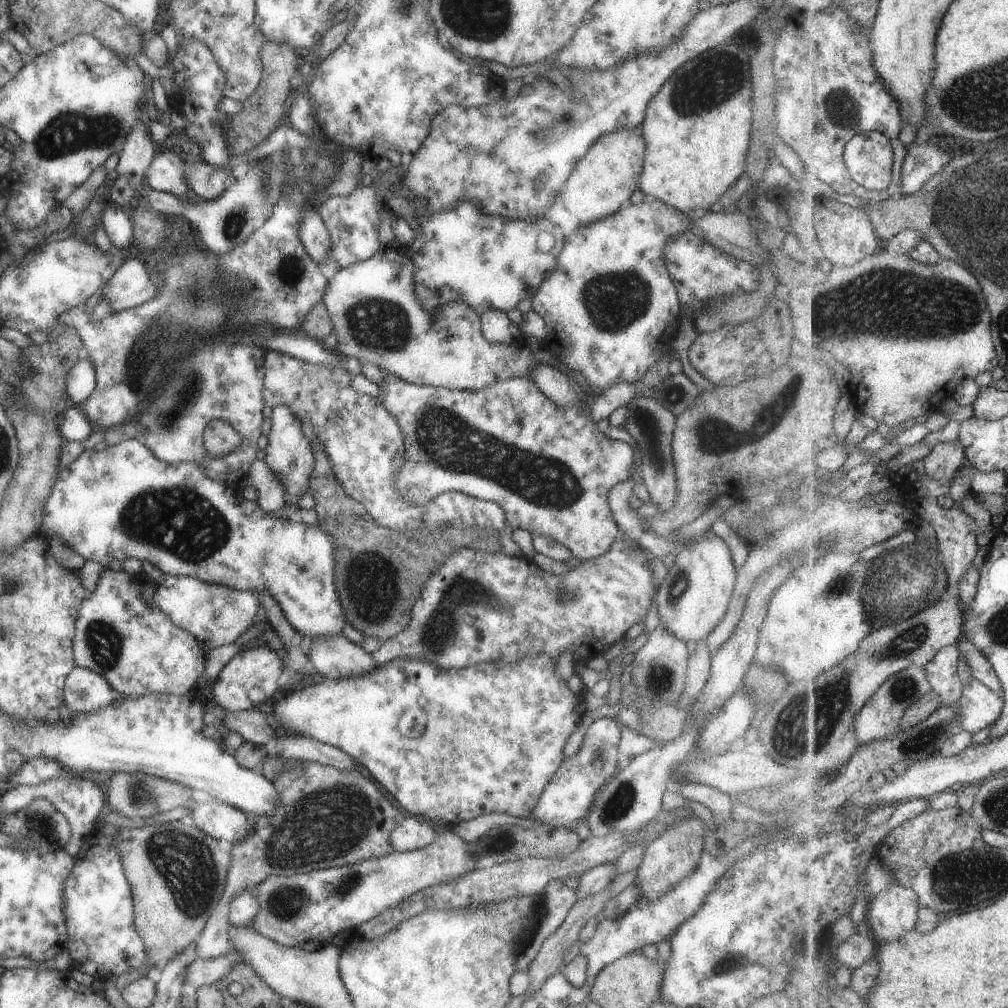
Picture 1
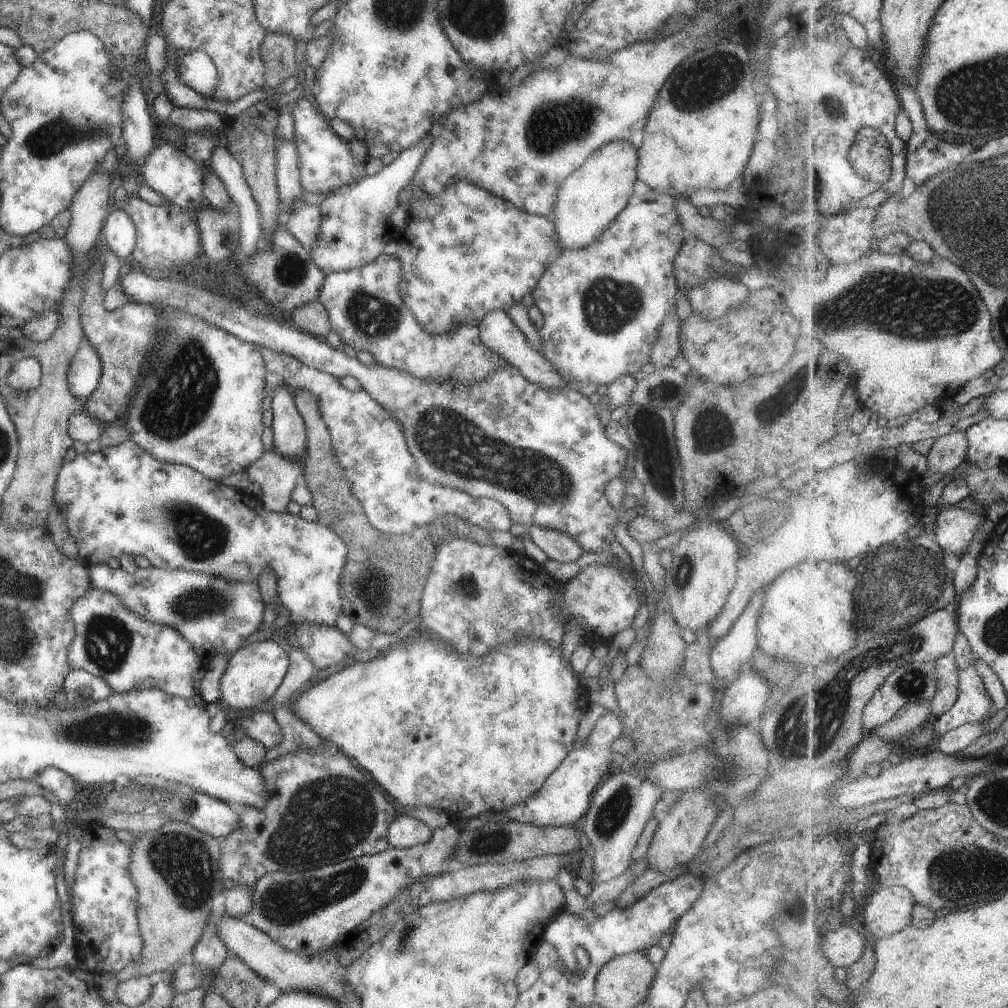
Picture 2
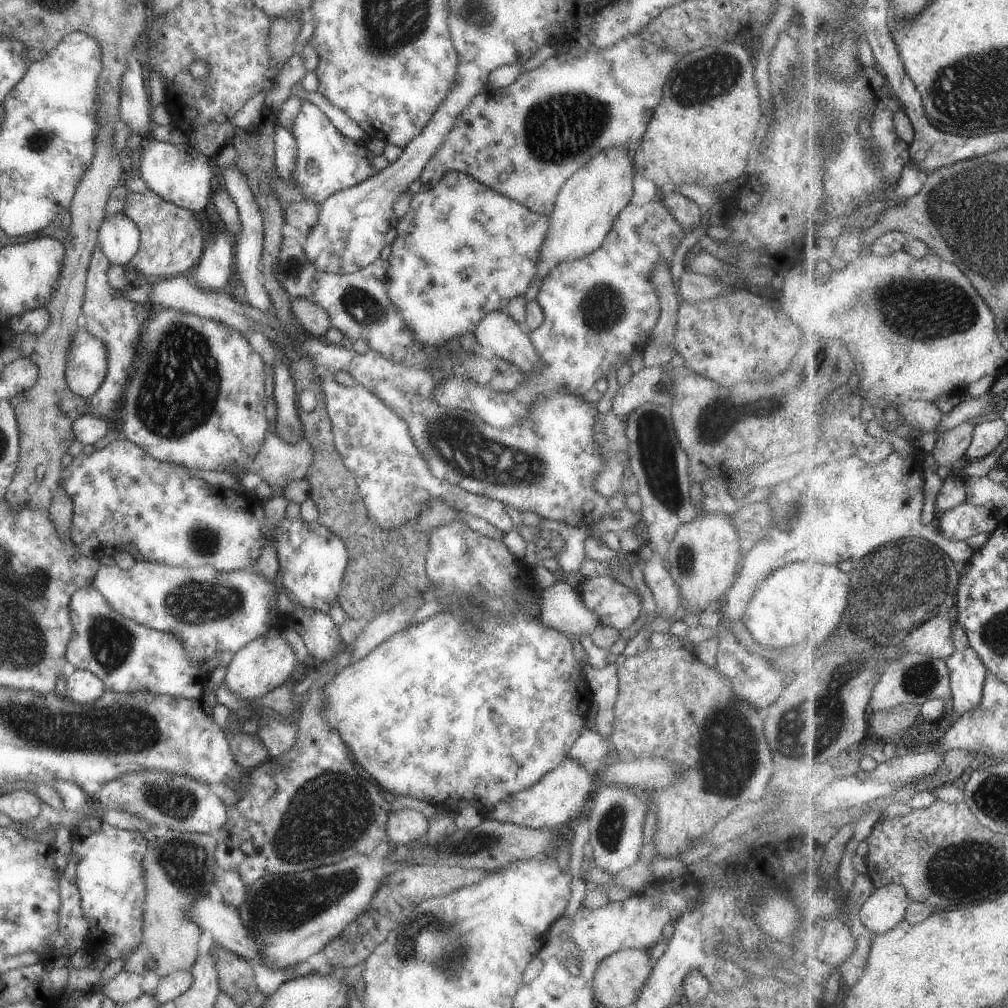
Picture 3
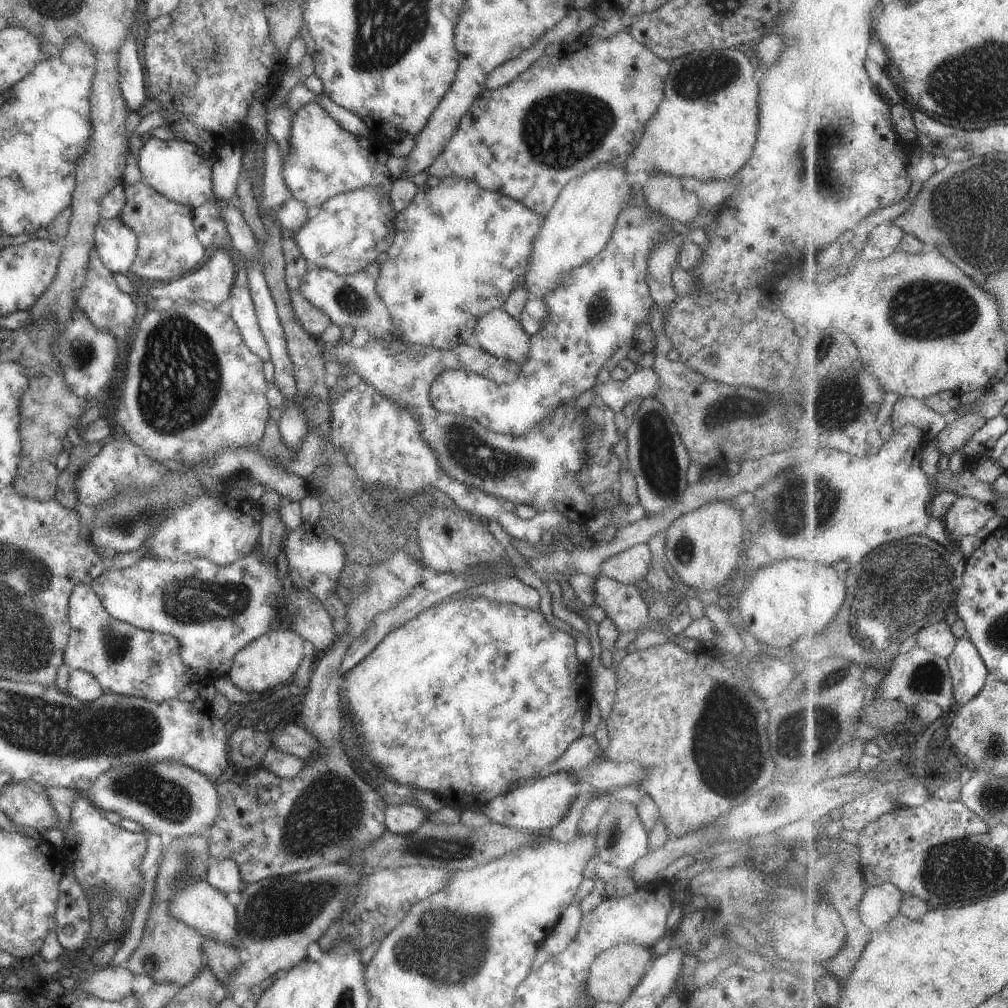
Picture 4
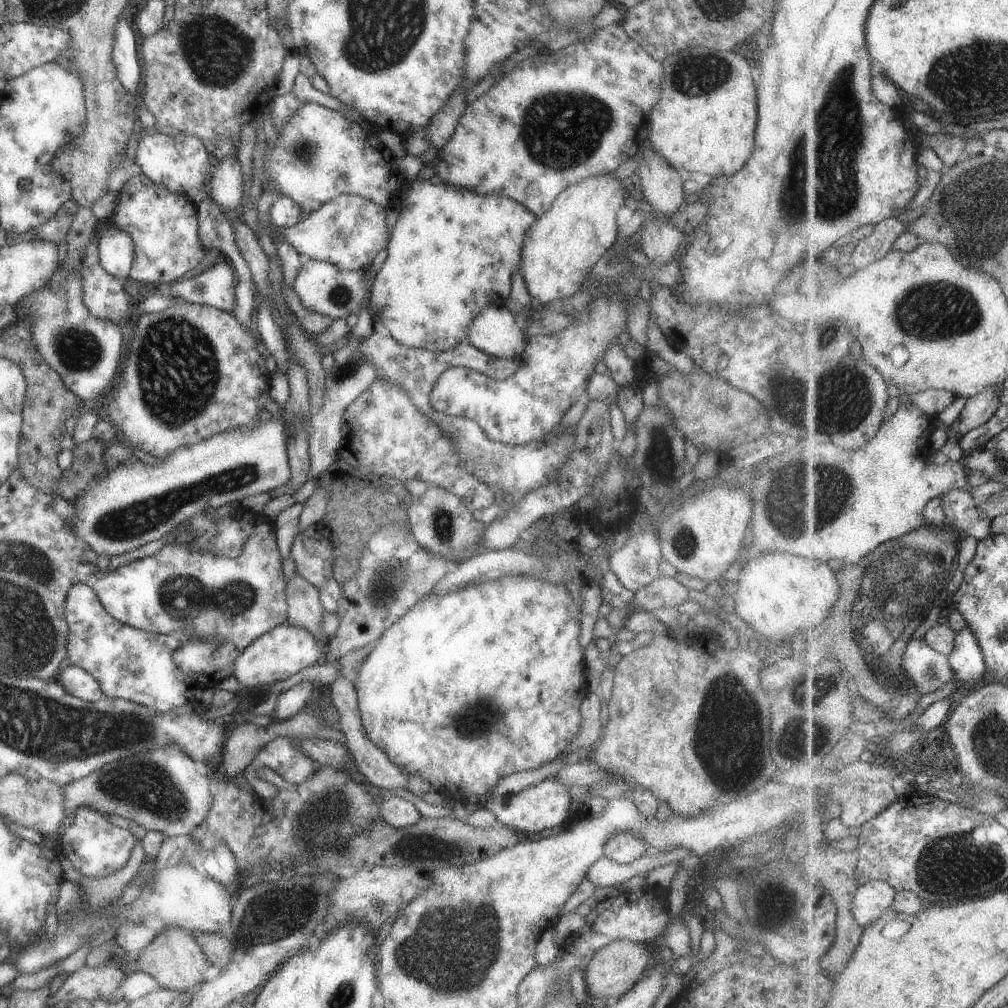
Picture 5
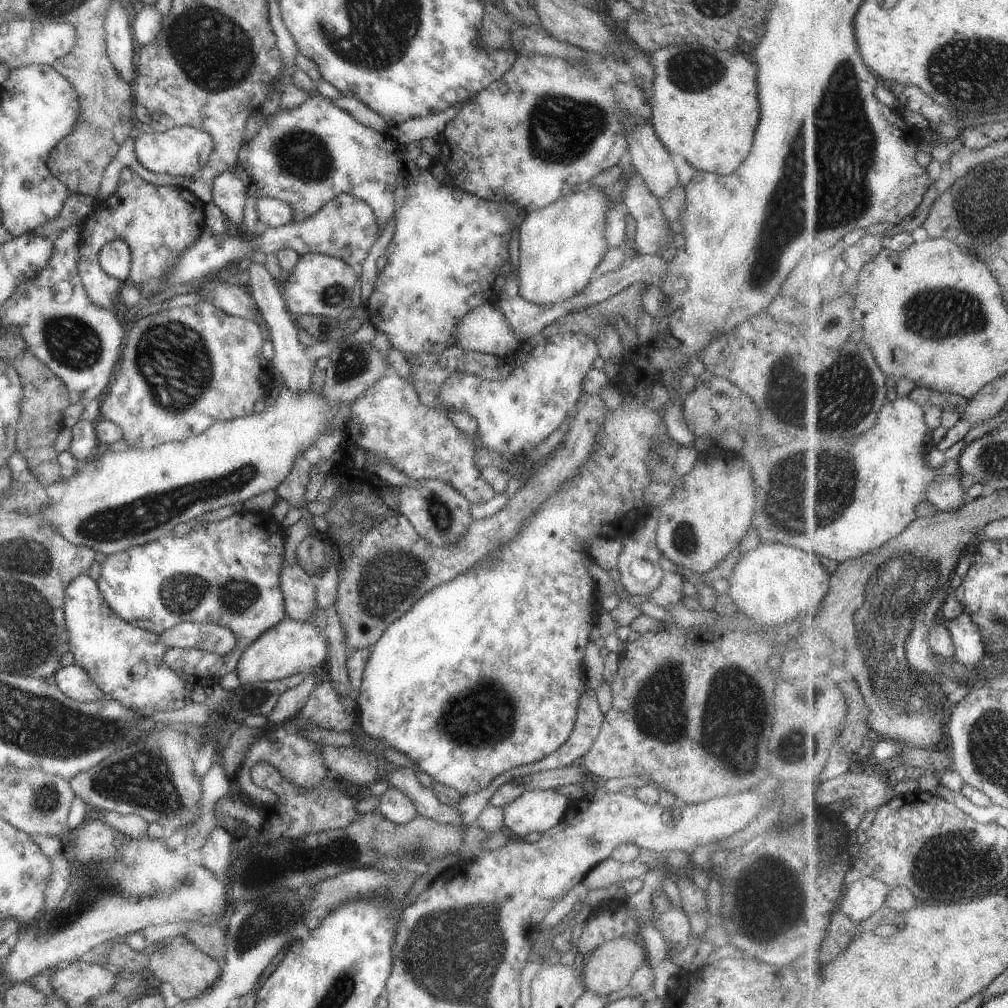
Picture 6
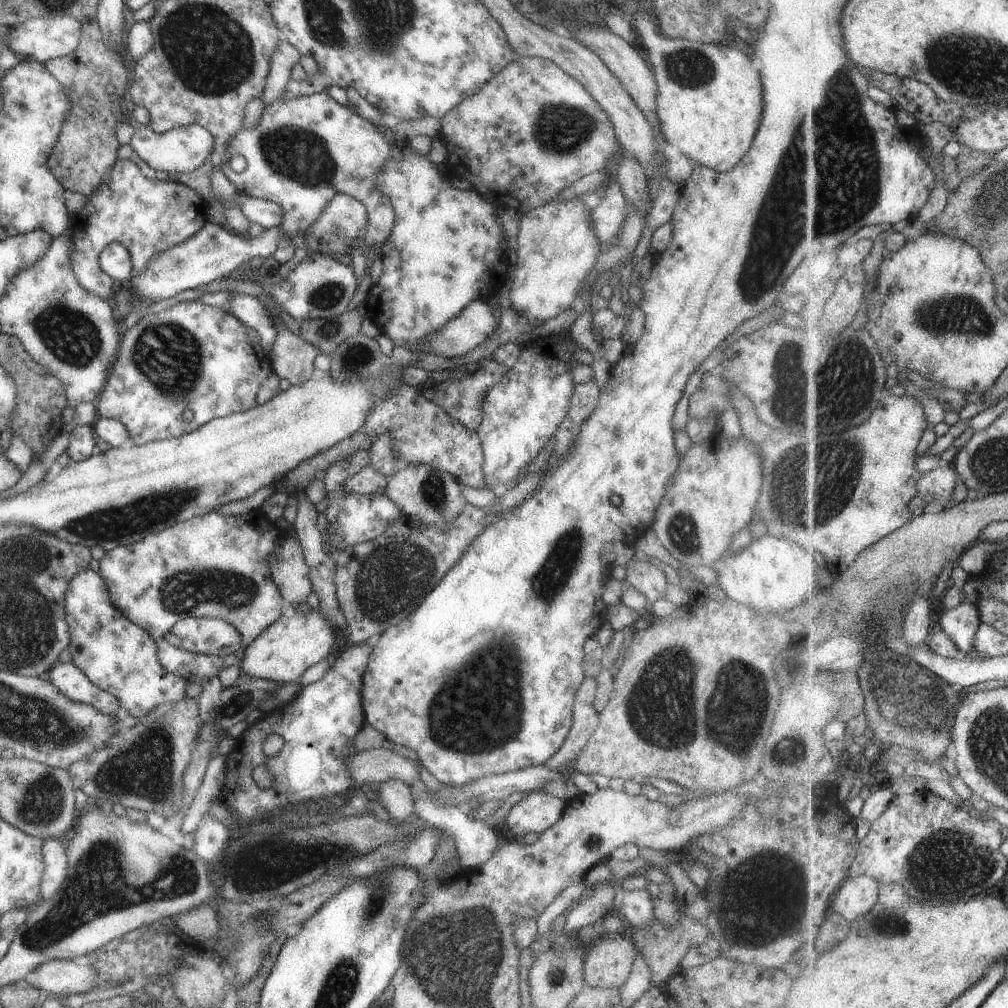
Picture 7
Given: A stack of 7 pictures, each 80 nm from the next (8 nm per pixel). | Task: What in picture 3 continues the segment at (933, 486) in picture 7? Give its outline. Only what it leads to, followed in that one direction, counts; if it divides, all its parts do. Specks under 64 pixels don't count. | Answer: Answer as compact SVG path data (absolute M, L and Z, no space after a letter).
M969 501L945 511L940 524L945 528L949 540L963 541L977 534L991 534L1000 524L1001 518L988 508L972 505Z

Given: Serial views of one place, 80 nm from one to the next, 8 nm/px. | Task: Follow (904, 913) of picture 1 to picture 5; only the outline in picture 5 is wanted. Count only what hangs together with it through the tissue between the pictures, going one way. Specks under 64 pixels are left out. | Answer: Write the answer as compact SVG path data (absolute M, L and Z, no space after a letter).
M870 880L859 887L853 900L853 912L865 929L878 921L886 912L893 911L898 891L888 882Z

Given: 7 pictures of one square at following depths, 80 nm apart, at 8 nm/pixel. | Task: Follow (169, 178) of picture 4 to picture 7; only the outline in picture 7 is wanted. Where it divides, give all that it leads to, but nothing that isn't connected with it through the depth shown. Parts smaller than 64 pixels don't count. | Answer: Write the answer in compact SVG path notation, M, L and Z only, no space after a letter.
M198 124L181 125L162 133L156 133L143 125L134 130L128 144L150 169L165 171L173 176L200 167L212 151L213 139L211 134Z

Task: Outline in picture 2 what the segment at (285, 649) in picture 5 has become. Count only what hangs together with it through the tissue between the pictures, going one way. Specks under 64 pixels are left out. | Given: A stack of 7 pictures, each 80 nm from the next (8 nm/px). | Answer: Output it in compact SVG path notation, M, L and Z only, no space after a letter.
M267 637L252 638L251 642L230 654L219 679L218 700L224 709L252 711L265 707L266 700L280 685L288 667L288 658L283 644L277 644Z

